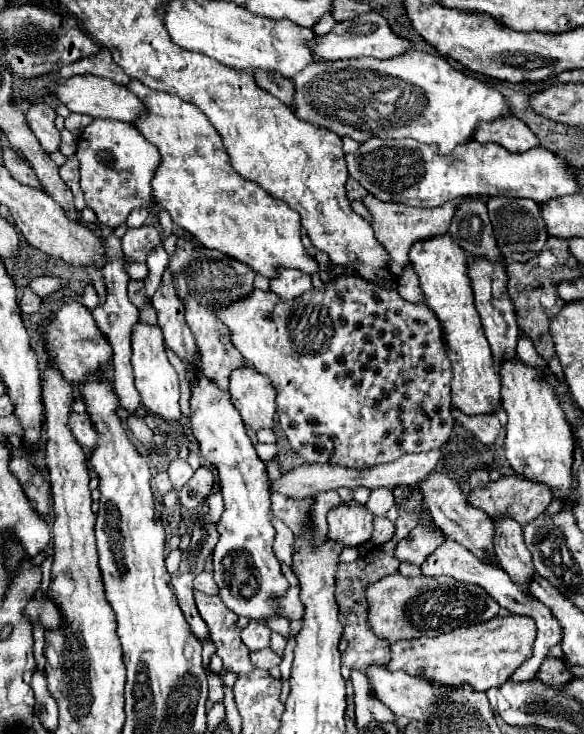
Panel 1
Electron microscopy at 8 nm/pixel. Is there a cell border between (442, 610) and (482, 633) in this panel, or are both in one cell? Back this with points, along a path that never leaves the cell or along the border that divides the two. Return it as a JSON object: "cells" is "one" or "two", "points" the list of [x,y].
{"cells":"two","points":[[415,639],[423,636],[435,637],[460,627],[482,624],[498,615]]}

